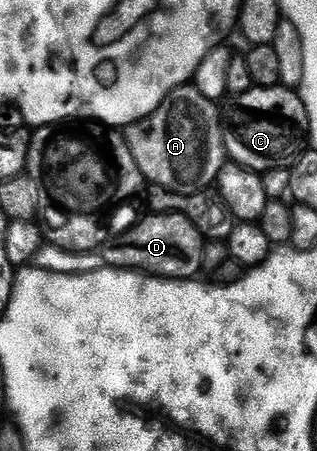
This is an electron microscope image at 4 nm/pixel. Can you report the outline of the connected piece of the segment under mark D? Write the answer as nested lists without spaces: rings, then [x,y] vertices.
[[[179,213],[146,215],[139,225],[124,230],[113,241],[114,238],[100,249],[100,254],[109,268],[145,273],[152,277],[165,277],[168,281],[189,281],[203,272],[202,232]]]

